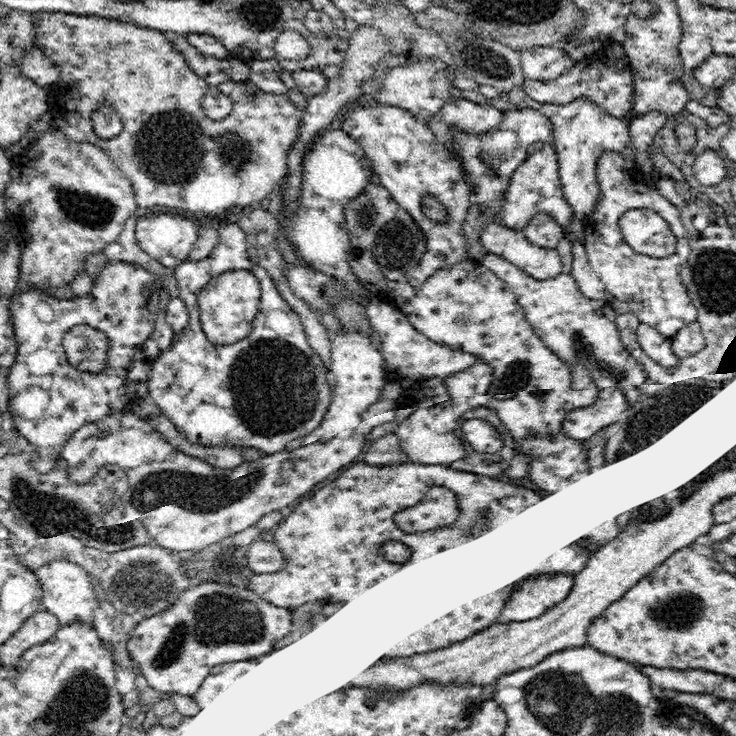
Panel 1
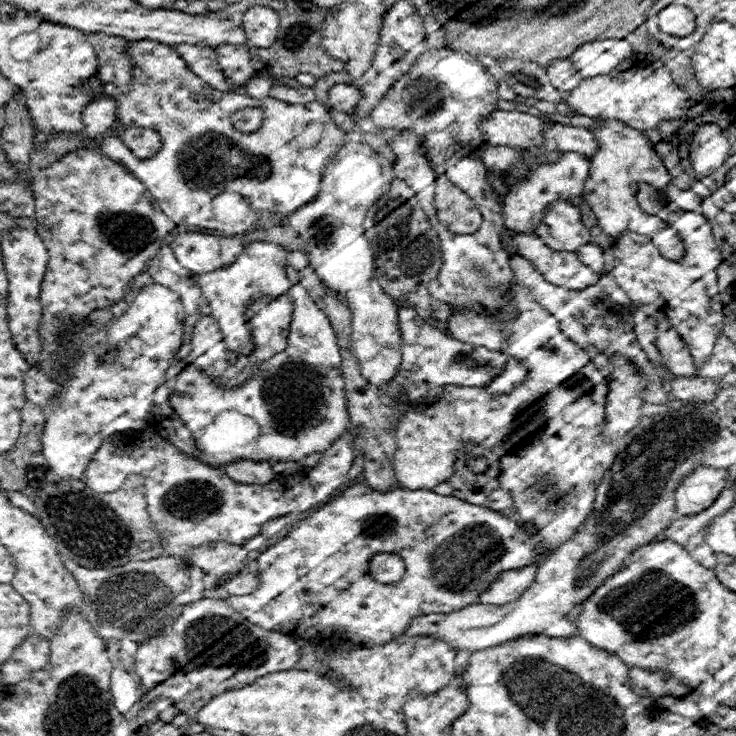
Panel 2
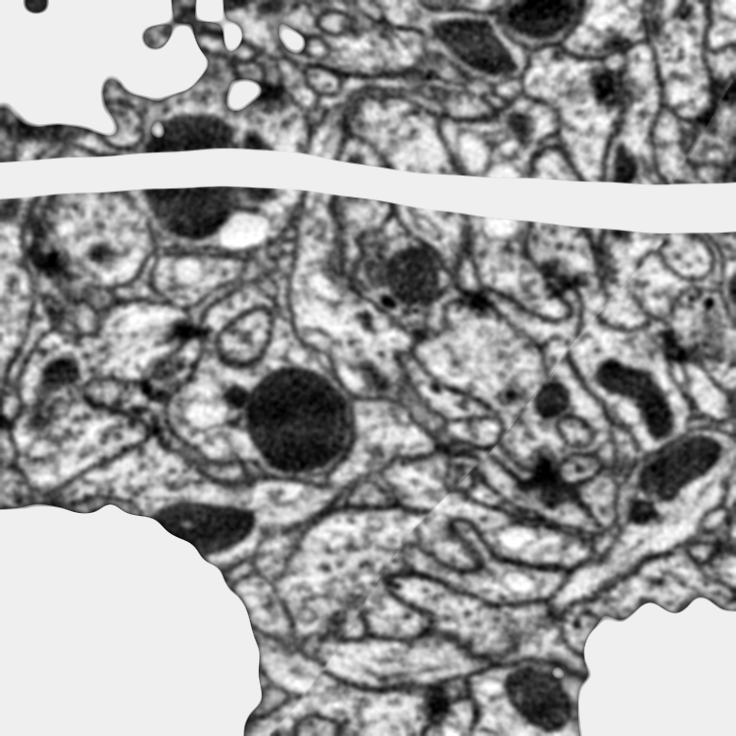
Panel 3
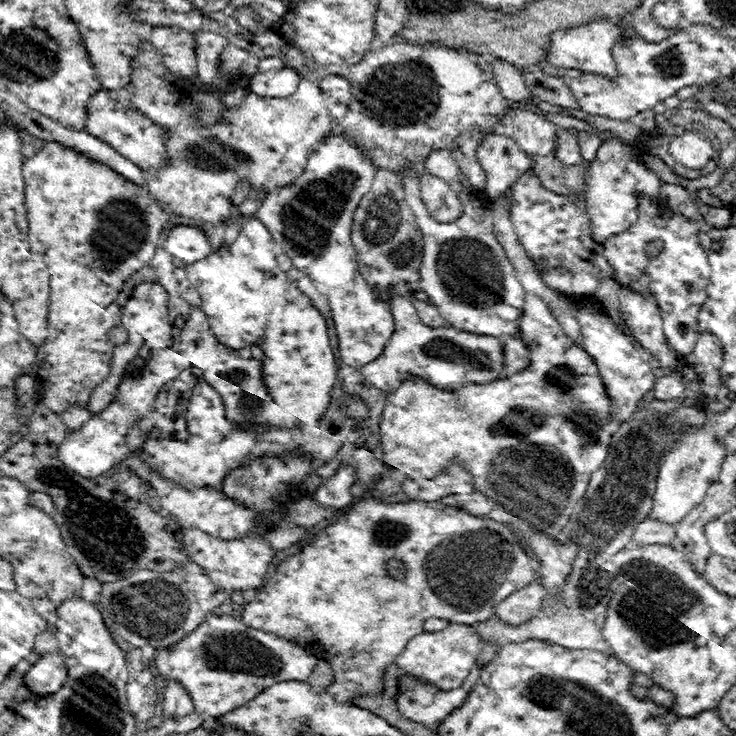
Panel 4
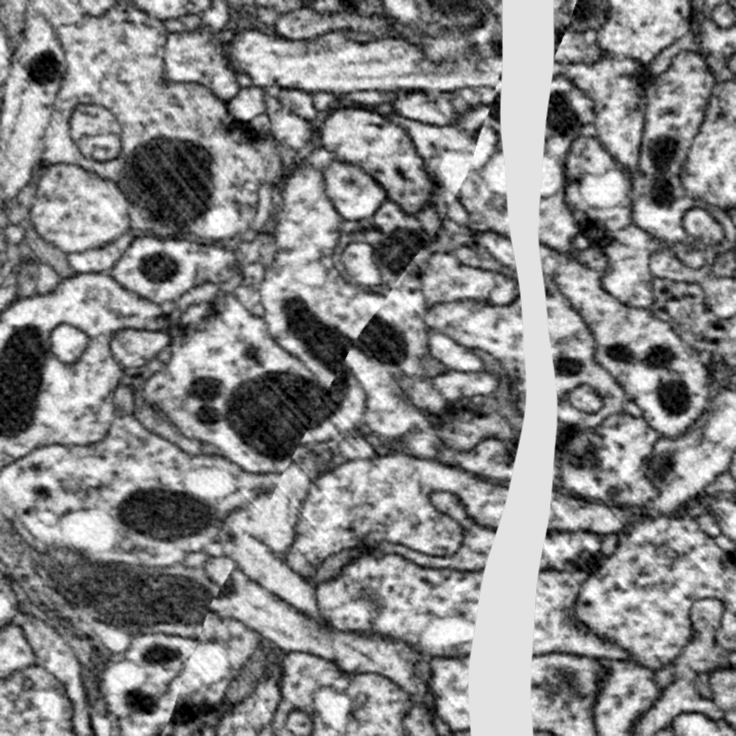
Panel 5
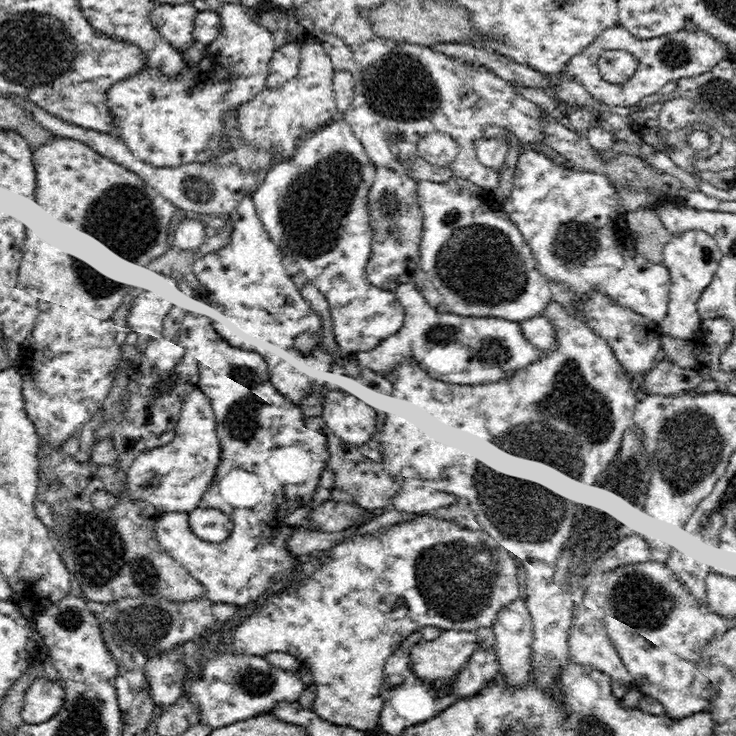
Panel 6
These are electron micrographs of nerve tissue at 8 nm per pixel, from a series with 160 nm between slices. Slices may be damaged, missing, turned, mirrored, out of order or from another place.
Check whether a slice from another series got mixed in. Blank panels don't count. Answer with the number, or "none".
none

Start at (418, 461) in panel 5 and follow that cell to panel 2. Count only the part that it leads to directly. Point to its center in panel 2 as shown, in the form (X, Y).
(315, 584)

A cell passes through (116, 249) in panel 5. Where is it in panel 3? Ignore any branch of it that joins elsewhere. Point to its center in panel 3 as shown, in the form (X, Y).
(140, 288)

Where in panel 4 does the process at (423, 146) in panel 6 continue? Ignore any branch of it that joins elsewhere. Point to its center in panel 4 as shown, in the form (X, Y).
(465, 271)

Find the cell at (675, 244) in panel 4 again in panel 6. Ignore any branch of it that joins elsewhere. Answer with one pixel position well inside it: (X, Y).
(692, 257)

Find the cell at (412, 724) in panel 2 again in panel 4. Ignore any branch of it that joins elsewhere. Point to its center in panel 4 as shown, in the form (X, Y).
(418, 700)

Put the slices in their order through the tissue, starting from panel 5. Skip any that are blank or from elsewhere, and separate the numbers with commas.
5, 3, 1, 2, 4, 6

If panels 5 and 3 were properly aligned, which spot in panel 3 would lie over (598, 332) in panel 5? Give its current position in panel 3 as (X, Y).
(585, 362)

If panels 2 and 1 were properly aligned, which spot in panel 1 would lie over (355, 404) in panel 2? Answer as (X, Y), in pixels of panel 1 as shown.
(328, 394)

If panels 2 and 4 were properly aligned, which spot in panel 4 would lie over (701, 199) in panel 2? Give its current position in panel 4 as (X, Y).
(689, 192)

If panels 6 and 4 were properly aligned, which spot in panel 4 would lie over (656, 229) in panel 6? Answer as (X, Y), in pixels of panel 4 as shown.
(647, 245)

